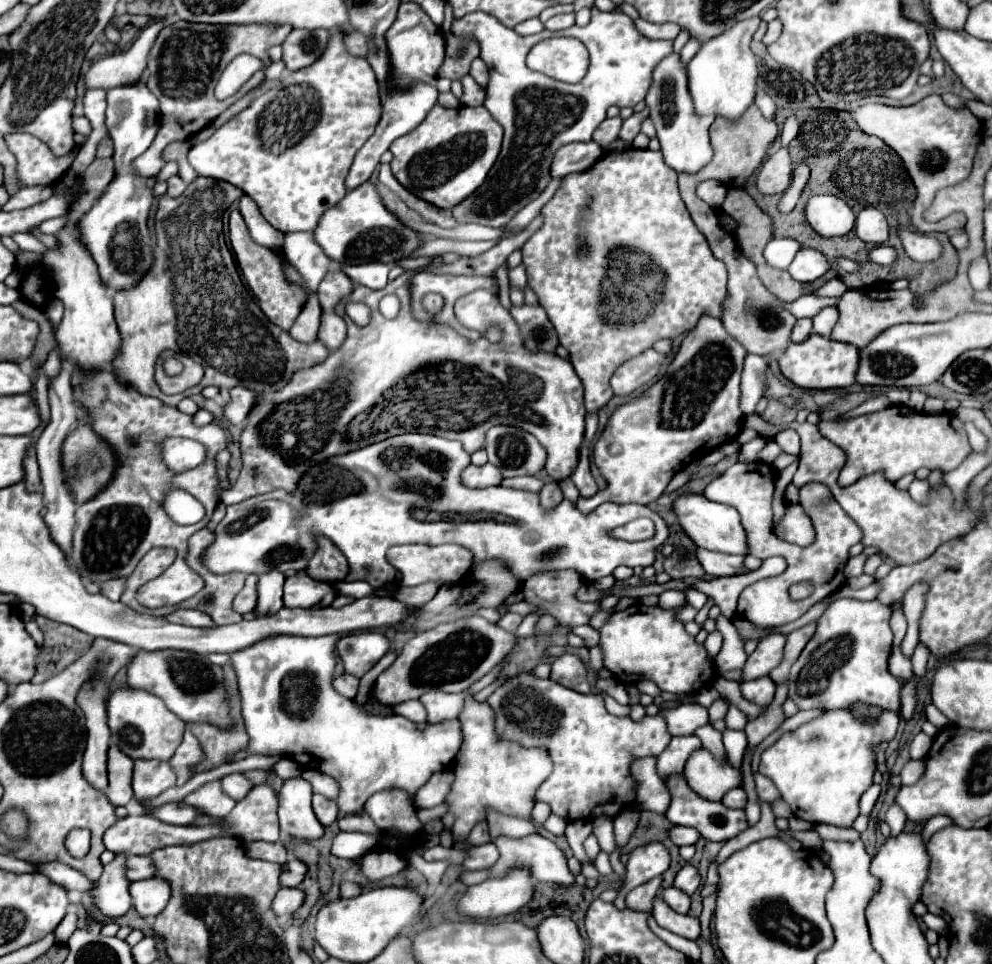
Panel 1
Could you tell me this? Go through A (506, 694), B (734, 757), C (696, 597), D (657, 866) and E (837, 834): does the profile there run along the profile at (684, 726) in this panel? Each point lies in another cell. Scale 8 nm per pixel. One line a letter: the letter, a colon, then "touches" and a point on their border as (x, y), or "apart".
A: touches (666, 724)
B: apart
C: apart
D: apart
E: apart

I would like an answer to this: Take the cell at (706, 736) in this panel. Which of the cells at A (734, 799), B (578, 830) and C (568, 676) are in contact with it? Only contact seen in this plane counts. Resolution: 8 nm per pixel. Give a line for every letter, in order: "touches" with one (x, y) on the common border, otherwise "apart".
A: apart
B: apart
C: apart

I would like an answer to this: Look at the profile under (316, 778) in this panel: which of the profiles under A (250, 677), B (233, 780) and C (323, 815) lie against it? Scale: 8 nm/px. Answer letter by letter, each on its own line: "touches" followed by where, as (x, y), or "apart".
A: touches (327, 774)
B: apart
C: touches (325, 795)

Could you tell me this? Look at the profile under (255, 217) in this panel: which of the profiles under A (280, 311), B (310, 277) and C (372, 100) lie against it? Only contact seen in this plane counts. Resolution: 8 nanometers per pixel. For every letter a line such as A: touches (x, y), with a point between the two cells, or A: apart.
A: touches (251, 235)
B: touches (283, 242)
C: touches (263, 215)

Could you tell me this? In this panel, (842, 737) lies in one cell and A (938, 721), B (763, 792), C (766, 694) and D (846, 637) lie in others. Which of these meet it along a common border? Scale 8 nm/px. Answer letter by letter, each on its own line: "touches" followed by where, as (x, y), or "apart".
A: apart
B: touches (771, 782)
C: apart
D: touches (836, 708)

